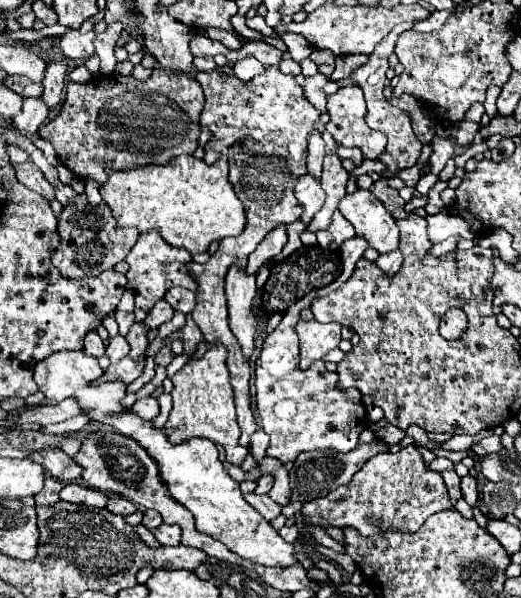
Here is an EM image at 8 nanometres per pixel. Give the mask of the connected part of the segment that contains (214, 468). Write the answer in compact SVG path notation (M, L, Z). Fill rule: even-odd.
M57 352L49 358L37 362L33 380L37 382L39 390L51 402L63 402L65 398L75 398L83 412L95 410L95 422L109 424L117 428L119 434L133 438L147 454L157 462L161 482L165 484L169 496L185 506L193 518L197 532L209 534L213 540L225 544L233 554L261 566L291 566L295 564L295 548L293 544L285 542L277 530L251 506L245 502L243 494L239 492L239 482L235 482L219 460L217 446L205 438L192 438L181 444L171 444L163 430L155 430L155 426L137 414L129 412L121 400L125 398L127 384L115 380L105 386L91 386L103 374L97 358L79 352Z

